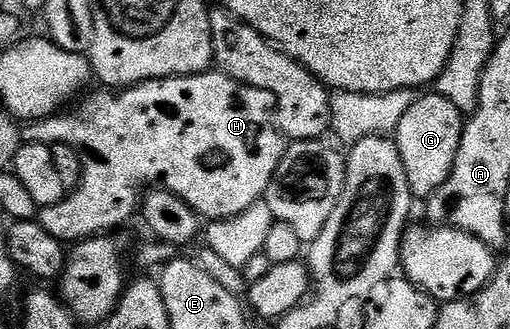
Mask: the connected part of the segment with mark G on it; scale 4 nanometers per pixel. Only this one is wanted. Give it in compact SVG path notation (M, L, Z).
M435 91L428 92L415 98L394 132L396 146L402 155L402 167L406 167L406 183L410 183L410 191L416 199L427 199L450 179L466 120L465 114L460 113L450 99Z

